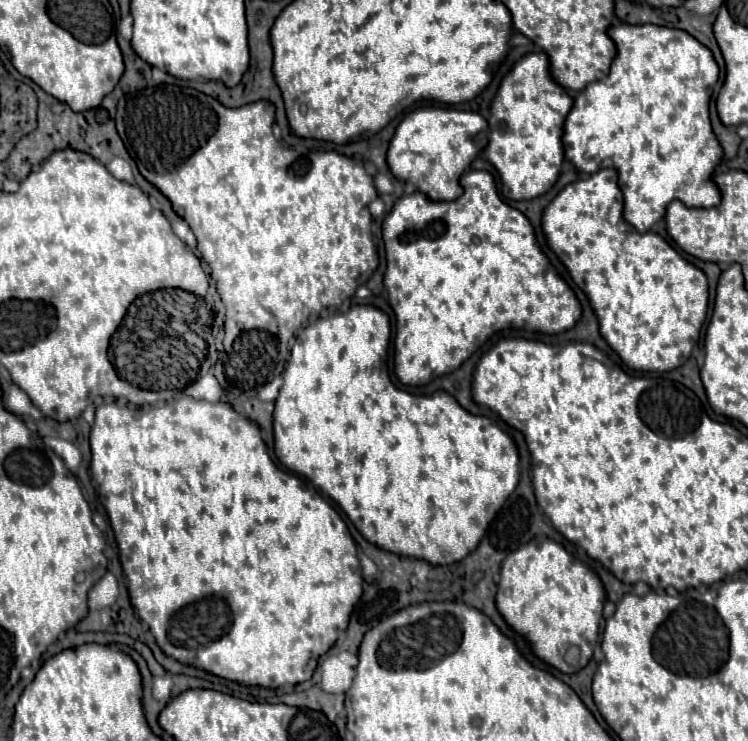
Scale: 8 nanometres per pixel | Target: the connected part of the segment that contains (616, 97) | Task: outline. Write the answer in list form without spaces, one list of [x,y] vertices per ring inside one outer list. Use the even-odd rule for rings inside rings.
[[[619,24],[609,28],[609,36],[613,38],[613,42],[617,44],[617,56],[611,64],[611,72],[607,74],[607,78],[591,82],[583,92],[579,92],[575,96],[575,104],[565,120],[565,134],[563,134],[563,144],[565,144],[565,156],[577,166],[579,172],[597,172],[601,168],[617,168],[619,172],[619,188],[625,196],[625,220],[635,226],[639,232],[647,232],[655,222],[659,222],[665,216],[667,206],[673,200],[681,200],[685,206],[693,206],[693,208],[711,208],[711,206],[719,206],[721,202],[721,192],[719,186],[713,180],[715,168],[719,166],[721,158],[723,158],[723,148],[717,140],[717,136],[713,134],[713,126],[711,126],[711,118],[709,118],[709,100],[713,94],[713,88],[719,80],[719,64],[713,58],[713,52],[703,46],[699,40],[695,40],[691,34],[687,34],[685,30],[677,30],[677,28],[663,28],[663,26],[655,26],[655,24],[641,24],[641,26],[631,26],[631,24]]]

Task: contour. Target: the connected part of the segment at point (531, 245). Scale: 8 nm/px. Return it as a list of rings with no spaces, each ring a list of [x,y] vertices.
[[[471,170],[461,178],[461,184],[465,188],[465,194],[453,202],[435,202],[429,200],[423,192],[413,192],[407,196],[401,196],[393,210],[387,214],[383,220],[383,240],[385,240],[385,250],[387,250],[387,272],[385,272],[385,288],[389,292],[389,304],[395,310],[397,318],[397,332],[395,332],[395,374],[403,384],[409,386],[425,386],[433,378],[443,376],[459,368],[479,346],[483,346],[495,332],[505,330],[505,328],[525,328],[533,332],[543,332],[543,334],[557,334],[563,330],[569,330],[575,326],[575,322],[581,318],[581,304],[577,300],[577,294],[573,288],[557,274],[555,266],[549,262],[541,246],[537,244],[535,230],[529,222],[529,218],[519,212],[517,208],[505,204],[497,192],[497,184],[493,174],[485,170]]]

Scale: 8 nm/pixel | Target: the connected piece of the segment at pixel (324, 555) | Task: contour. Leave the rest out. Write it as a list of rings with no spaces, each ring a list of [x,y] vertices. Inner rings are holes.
[[[189,396],[167,402],[161,408],[149,408],[147,412],[137,412],[117,402],[103,402],[97,406],[89,442],[93,454],[91,474],[99,482],[99,500],[107,508],[111,528],[121,550],[123,572],[129,580],[131,602],[139,610],[141,620],[149,624],[161,650],[171,658],[195,664],[211,674],[223,676],[227,680],[237,680],[241,684],[277,688],[283,684],[299,684],[309,680],[319,656],[335,644],[339,636],[337,630],[347,628],[351,610],[363,594],[358,548],[337,510],[317,492],[307,489],[297,474],[283,472],[271,460],[267,444],[261,438],[259,424],[235,412],[235,408],[227,402],[207,402]]]

